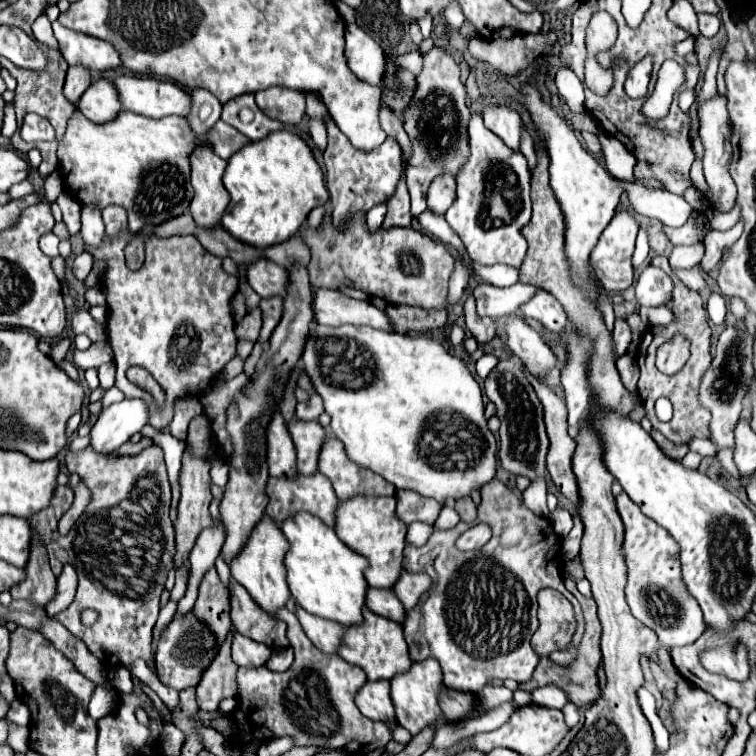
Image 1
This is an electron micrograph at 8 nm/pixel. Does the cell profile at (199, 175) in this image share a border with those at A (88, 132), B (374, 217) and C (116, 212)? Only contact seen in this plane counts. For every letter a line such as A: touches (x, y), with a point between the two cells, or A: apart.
A: touches (190, 167)
B: apart
C: apart

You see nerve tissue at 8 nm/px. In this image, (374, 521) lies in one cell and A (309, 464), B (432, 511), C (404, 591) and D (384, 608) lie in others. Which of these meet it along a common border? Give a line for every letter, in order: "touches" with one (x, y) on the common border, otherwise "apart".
A: apart
B: touches (397, 513)
C: touches (396, 580)
D: touches (380, 588)

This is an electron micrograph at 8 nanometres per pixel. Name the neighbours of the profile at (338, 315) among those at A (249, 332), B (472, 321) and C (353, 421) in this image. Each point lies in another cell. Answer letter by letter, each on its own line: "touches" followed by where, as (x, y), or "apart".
A: apart
B: apart
C: touches (362, 326)

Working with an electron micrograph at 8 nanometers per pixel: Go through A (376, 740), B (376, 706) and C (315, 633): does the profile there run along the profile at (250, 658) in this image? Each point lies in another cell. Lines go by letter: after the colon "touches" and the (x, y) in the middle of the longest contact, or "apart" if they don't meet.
A: touches (252, 667)
B: apart
C: apart

